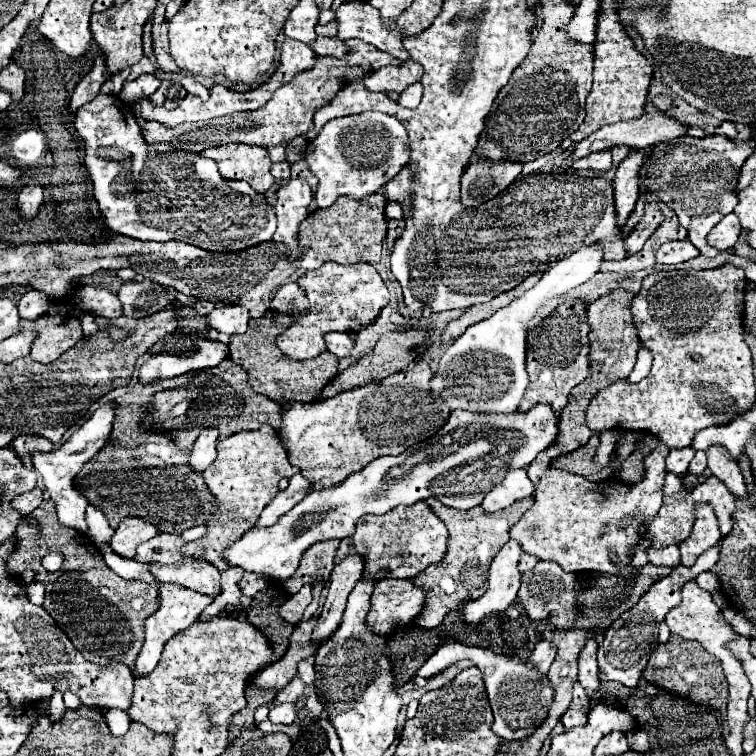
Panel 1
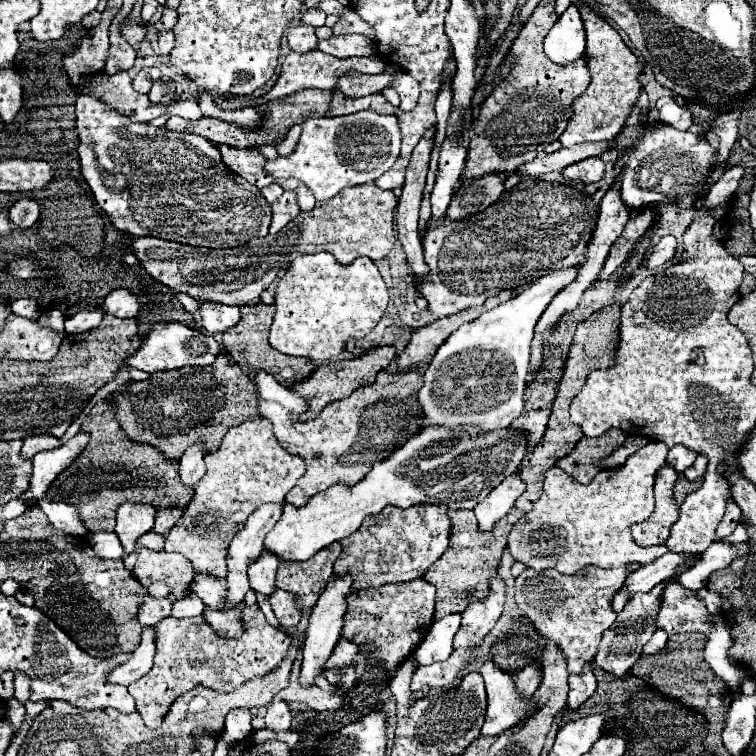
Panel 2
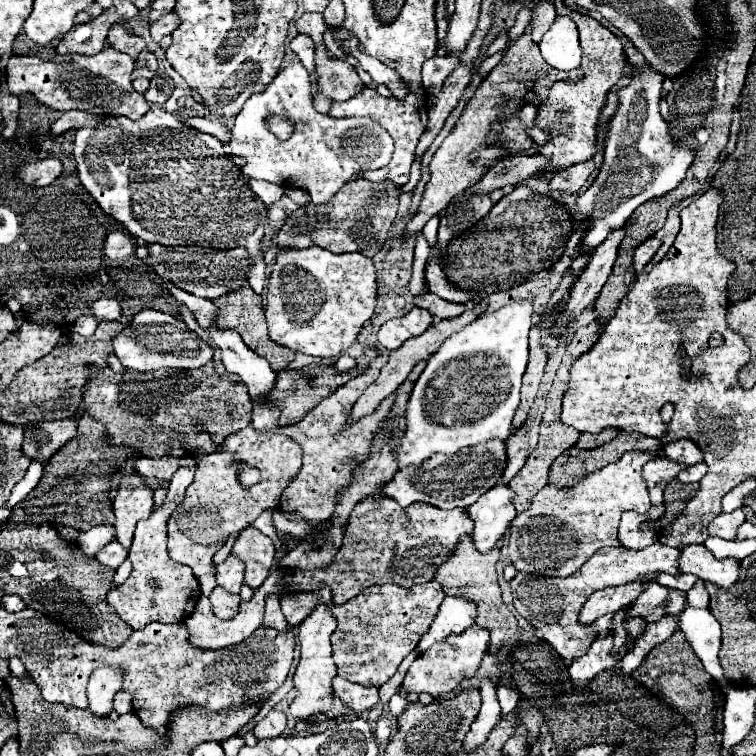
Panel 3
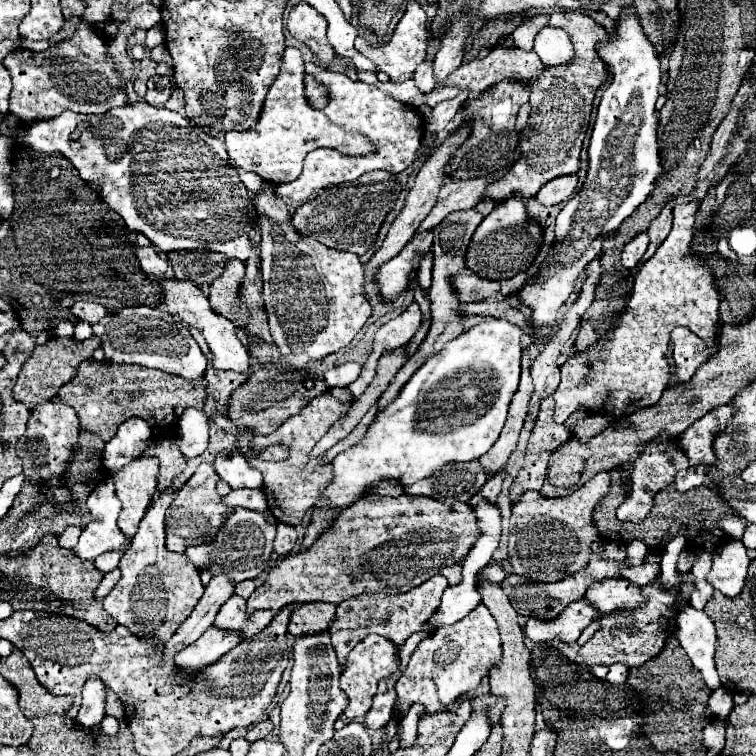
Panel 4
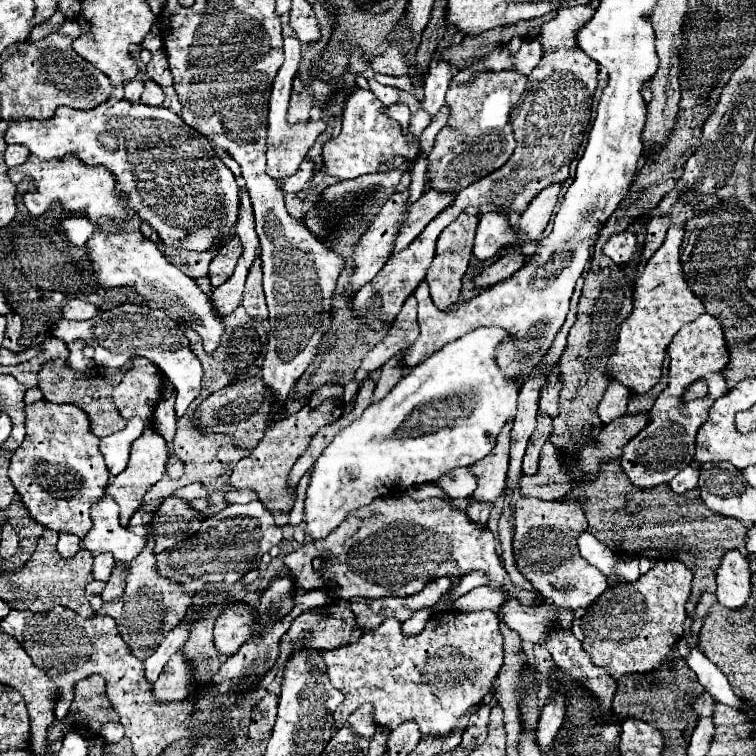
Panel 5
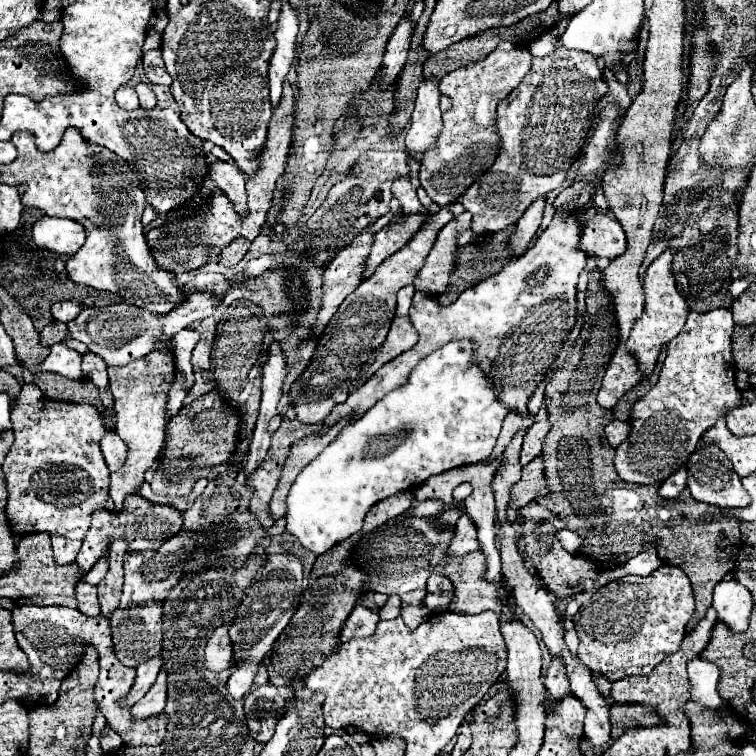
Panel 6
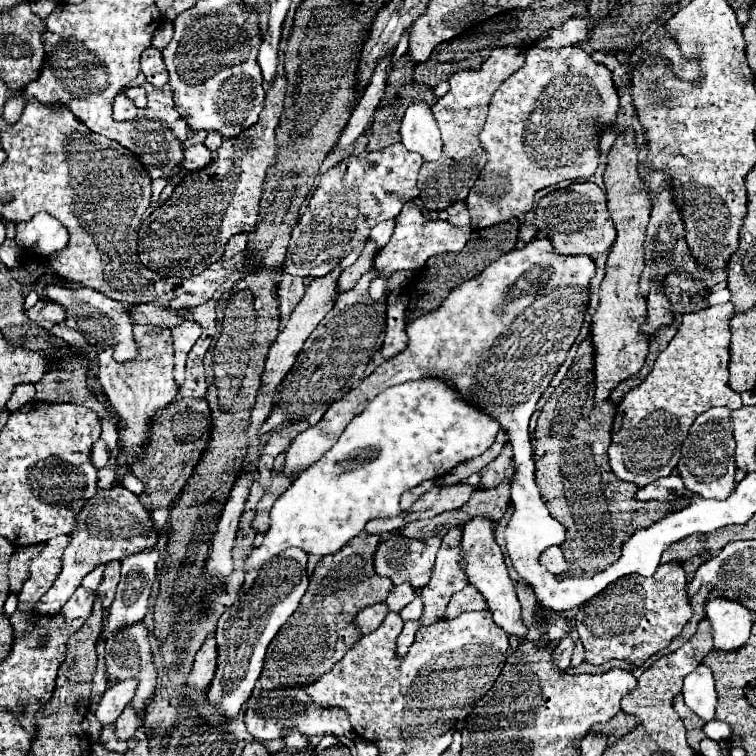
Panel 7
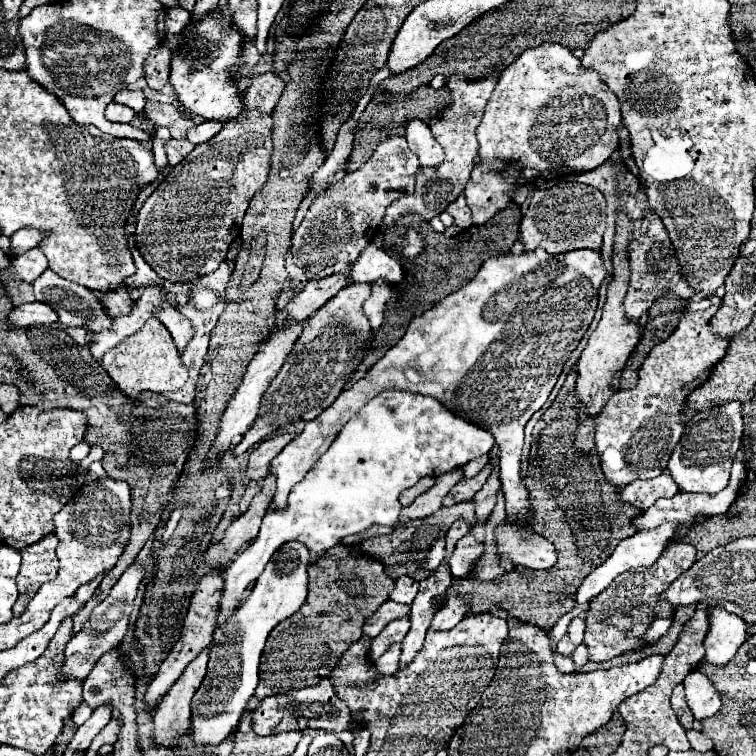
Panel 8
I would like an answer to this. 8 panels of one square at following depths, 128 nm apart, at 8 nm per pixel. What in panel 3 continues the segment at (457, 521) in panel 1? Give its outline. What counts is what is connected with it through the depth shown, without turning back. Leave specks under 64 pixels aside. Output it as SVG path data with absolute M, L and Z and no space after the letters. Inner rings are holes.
M464 536L458 542L458 546L456 546L454 554L450 556L450 560L446 560L438 568L434 580L442 584L442 588L444 588L446 594L466 596L468 600L474 600L478 604L478 620L476 622L490 632L490 650L488 652L494 658L498 658L498 664L496 664L500 668L498 682L500 684L506 684L510 688L516 688L514 678L512 678L512 660L510 660L510 654L504 652L502 646L500 646L500 642L504 642L506 638L510 638L510 634L516 634L518 632L518 620L512 616L512 612L508 610L508 606L502 602L502 590L500 590L500 584L498 584L498 578L496 578L496 570L494 570L496 562L498 562L498 556L500 556L500 552L498 552L500 546L502 546L502 542L498 542L498 546L492 552L480 554L476 550L472 538L470 536Z

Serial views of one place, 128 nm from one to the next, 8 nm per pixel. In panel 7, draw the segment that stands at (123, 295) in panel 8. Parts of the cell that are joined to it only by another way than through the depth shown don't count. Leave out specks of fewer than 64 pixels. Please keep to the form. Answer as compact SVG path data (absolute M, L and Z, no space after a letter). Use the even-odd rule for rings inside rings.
M138 304L138 306L130 306L132 312L132 322L134 324L156 324L156 326L176 326L176 322L184 320L184 316L180 312L174 310L164 310L156 304Z

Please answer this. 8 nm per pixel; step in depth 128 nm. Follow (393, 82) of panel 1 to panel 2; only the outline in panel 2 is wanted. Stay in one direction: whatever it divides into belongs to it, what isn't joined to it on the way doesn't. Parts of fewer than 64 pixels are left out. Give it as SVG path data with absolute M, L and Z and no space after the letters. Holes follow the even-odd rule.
M388 66L382 74L376 76L368 76L368 74L358 74L358 72L346 72L344 76L338 78L336 90L344 92L344 96L368 96L374 92L380 92L382 88L386 88L392 80L392 72L398 72L398 68Z

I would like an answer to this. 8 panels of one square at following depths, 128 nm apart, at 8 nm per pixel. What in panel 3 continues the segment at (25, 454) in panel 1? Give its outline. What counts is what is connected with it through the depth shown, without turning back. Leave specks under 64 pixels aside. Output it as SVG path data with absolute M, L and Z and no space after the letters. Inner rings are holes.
M52 420L52 422L36 422L24 428L22 450L30 460L50 460L66 442L76 436L76 420Z

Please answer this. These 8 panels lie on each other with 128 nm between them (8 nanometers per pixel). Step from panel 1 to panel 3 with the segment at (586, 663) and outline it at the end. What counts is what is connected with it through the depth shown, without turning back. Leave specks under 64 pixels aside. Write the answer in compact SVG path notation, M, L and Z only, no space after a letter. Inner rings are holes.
M654 542L644 550L628 550L622 546L608 546L598 550L578 572L568 578L546 578L536 574L518 572L512 578L512 596L514 606L522 618L526 618L542 636L554 646L554 650L564 658L566 664L572 664L578 656L582 656L598 632L592 626L578 624L578 612L584 606L586 598L608 586L616 586L618 582L634 580L634 576L644 576L652 572L668 572L672 576L682 576L680 572L680 550L668 548L666 544Z

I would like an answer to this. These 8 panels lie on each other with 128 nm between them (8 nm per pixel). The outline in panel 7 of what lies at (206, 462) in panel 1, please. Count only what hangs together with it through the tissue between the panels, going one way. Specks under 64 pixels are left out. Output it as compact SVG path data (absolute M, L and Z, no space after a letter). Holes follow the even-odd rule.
M136 622L124 630L114 632L108 640L106 640L106 680L108 686L118 684L120 680L138 680L138 690L136 696L130 702L130 708L136 708L136 712L140 714L146 700L154 694L154 686L156 686L156 666L152 662L152 652L150 652L150 644L148 644L148 630L142 622Z

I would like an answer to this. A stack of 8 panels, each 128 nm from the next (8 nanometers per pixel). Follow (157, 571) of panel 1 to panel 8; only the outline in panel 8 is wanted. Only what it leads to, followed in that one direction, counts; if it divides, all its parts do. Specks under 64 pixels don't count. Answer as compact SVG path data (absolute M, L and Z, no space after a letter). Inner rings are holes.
M208 648L202 650L162 698L154 712L154 744L174 748L190 728L190 700L198 690L208 664Z

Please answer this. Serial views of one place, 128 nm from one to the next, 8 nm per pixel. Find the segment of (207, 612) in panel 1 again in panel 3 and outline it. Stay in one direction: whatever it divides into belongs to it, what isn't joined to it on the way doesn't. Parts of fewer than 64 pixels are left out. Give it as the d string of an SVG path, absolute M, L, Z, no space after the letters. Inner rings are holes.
M228 556L216 568L216 582L220 588L228 592L240 592L242 580L244 580L244 564L236 556Z

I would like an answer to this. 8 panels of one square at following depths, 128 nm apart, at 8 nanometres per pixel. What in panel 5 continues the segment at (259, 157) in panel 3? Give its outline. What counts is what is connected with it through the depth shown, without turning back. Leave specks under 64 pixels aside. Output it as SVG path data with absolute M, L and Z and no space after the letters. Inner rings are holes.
M286 36L284 38L284 64L280 66L274 84L272 84L272 96L270 96L270 112L268 112L268 166L266 166L266 174L274 180L286 178L290 174L294 174L300 166L300 162L304 160L308 148L316 142L318 134L324 132L326 124L318 122L318 124L288 124L286 122L286 110L288 110L288 100L290 100L290 88L292 88L292 80L296 76L298 70L298 62L300 62L300 40L294 36Z

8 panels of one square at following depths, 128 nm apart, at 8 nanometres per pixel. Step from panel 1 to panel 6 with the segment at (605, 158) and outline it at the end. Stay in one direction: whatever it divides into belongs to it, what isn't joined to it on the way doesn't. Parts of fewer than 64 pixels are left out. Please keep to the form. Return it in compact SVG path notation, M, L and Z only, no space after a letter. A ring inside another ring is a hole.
M546 198L534 200L528 206L528 210L524 212L524 216L518 220L516 230L514 230L514 236L510 238L510 246L514 248L514 256L524 254L526 248L528 248L528 242L534 238L534 234L536 234L536 230L540 226L540 220L542 220L544 202L546 202Z

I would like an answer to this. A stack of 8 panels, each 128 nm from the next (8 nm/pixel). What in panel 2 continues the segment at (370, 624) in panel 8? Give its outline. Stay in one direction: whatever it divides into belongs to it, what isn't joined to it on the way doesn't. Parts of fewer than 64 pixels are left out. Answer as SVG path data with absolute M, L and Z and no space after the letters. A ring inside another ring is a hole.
M340 542L322 548L312 560L306 562L286 562L282 560L276 572L276 588L282 588L296 596L296 604L300 610L310 610L318 596L324 592L336 558L340 556L342 546Z

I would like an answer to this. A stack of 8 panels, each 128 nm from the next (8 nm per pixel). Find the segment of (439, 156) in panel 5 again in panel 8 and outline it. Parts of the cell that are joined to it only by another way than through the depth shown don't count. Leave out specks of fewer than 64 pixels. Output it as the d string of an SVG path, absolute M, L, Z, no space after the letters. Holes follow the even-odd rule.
M450 76L448 78L448 88L452 92L452 104L430 122L430 130L434 134L436 140L444 140L444 152L446 152L446 160L440 164L440 168L420 168L416 174L416 190L414 194L400 198L396 202L392 202L386 208L384 218L400 218L406 214L418 214L422 220L430 220L434 216L438 216L442 210L446 210L446 206L450 202L454 202L472 172L472 164L474 158L478 156L478 140L476 140L476 126L480 124L484 106L492 94L496 86L494 78L486 78L486 80L466 80L464 76Z

